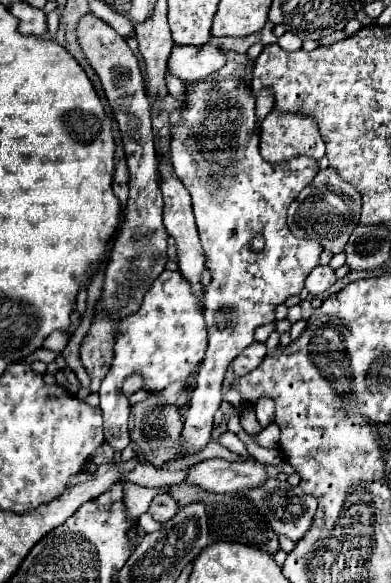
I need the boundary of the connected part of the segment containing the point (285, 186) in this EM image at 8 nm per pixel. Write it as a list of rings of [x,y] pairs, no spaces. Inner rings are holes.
[[[238,74],[234,76],[226,76],[226,78],[218,78],[214,80],[212,76],[204,78],[204,80],[198,80],[198,84],[194,88],[188,88],[188,104],[182,106],[180,110],[172,112],[170,116],[170,122],[172,122],[172,144],[170,144],[170,158],[172,158],[172,166],[174,166],[174,172],[176,176],[180,178],[180,182],[186,186],[186,190],[190,192],[190,198],[192,198],[192,208],[194,208],[194,218],[196,218],[196,226],[198,226],[198,234],[200,234],[200,240],[202,240],[202,248],[204,248],[204,254],[206,254],[206,266],[208,270],[212,272],[212,282],[210,286],[206,286],[206,308],[204,308],[204,320],[206,320],[206,328],[208,328],[208,348],[206,348],[206,356],[202,360],[202,366],[198,370],[198,380],[196,380],[196,390],[192,392],[192,400],[190,400],[190,406],[188,406],[188,412],[184,416],[184,428],[182,428],[182,434],[180,434],[180,454],[184,458],[192,458],[196,454],[202,452],[202,448],[212,440],[212,420],[214,420],[214,414],[216,410],[220,408],[222,404],[222,380],[224,380],[224,372],[226,368],[230,366],[230,362],[246,348],[254,342],[254,330],[262,324],[270,324],[274,322],[274,308],[278,304],[282,304],[288,296],[294,296],[294,294],[300,294],[302,288],[304,288],[304,280],[308,276],[308,272],[318,266],[318,256],[322,252],[322,246],[316,244],[316,240],[300,240],[296,238],[290,228],[288,228],[288,222],[286,222],[286,210],[288,206],[292,204],[292,200],[312,182],[314,174],[318,172],[316,166],[318,162],[316,160],[310,160],[310,158],[298,158],[298,160],[290,160],[286,164],[268,164],[262,160],[260,152],[258,152],[258,142],[260,142],[260,136],[258,136],[258,124],[256,124],[256,114],[254,114],[254,94],[250,90],[244,88],[242,84],[242,78]],[[256,236],[262,236],[264,238],[264,248],[260,252],[252,250],[250,242],[252,238]]]

